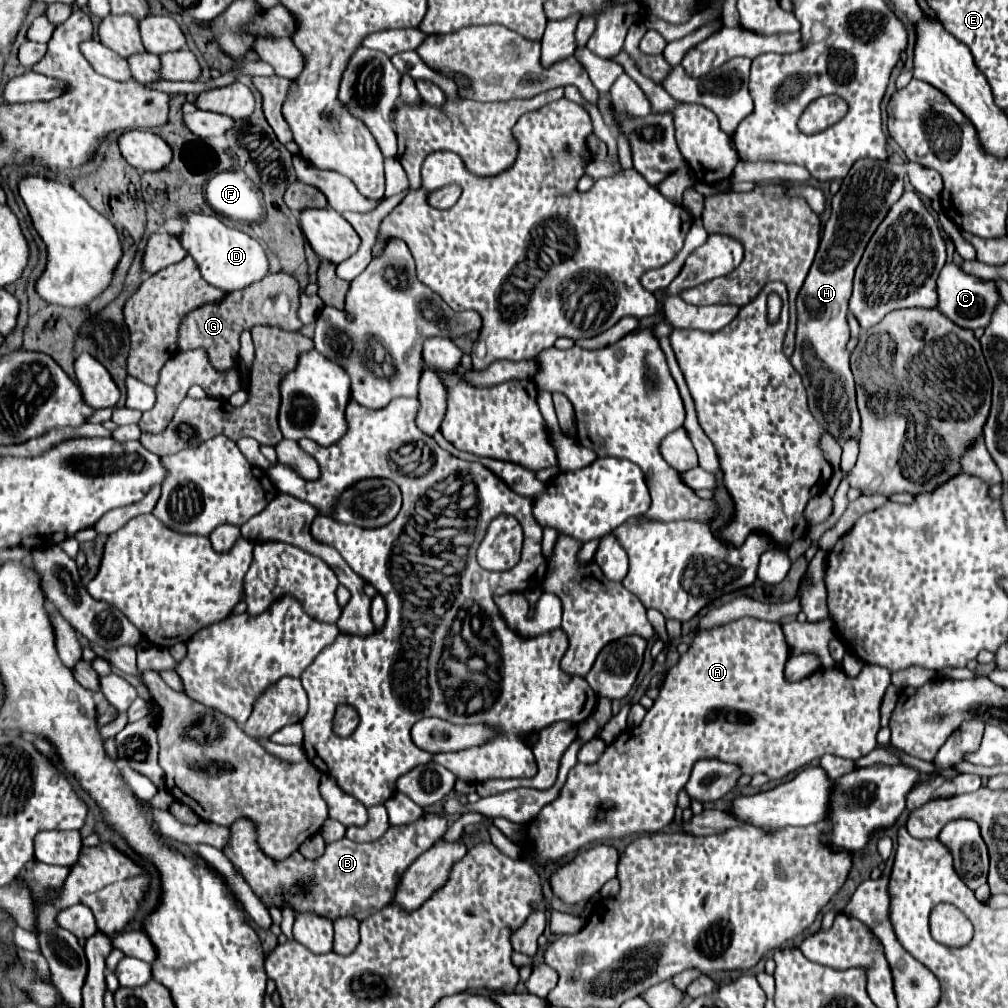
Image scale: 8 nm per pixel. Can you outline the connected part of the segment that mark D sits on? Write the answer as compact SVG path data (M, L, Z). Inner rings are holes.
M194 212L184 214L184 230L178 234L178 240L182 248L186 248L186 252L196 260L202 278L222 292L242 290L268 274L268 258L260 242L236 228L226 226L216 216Z

